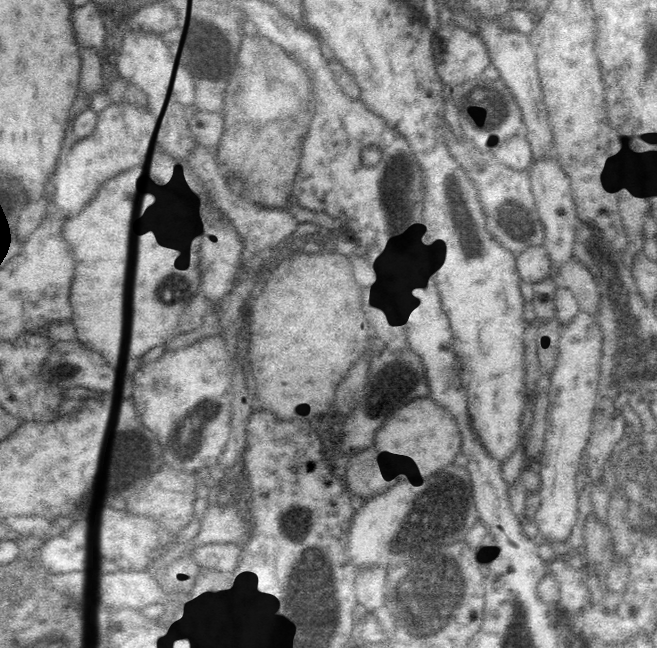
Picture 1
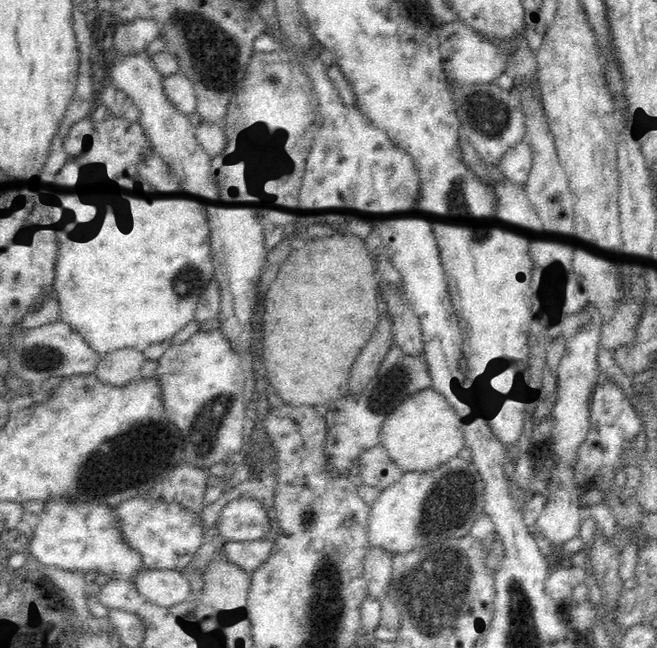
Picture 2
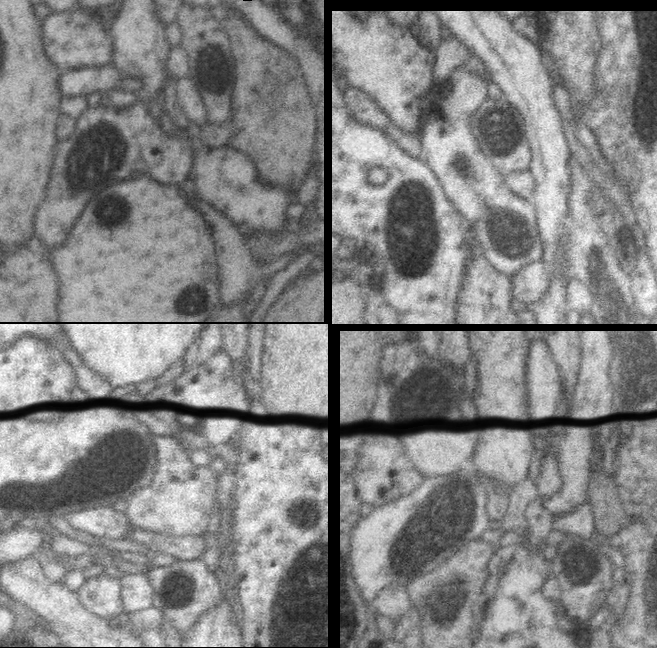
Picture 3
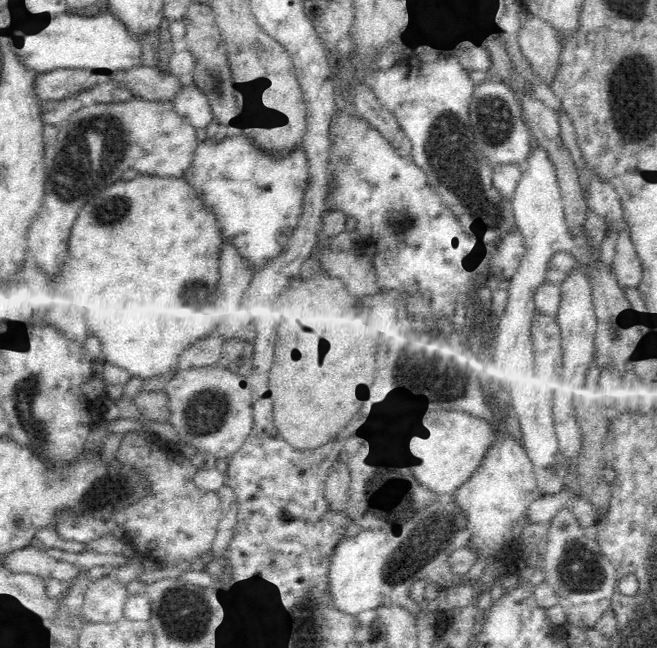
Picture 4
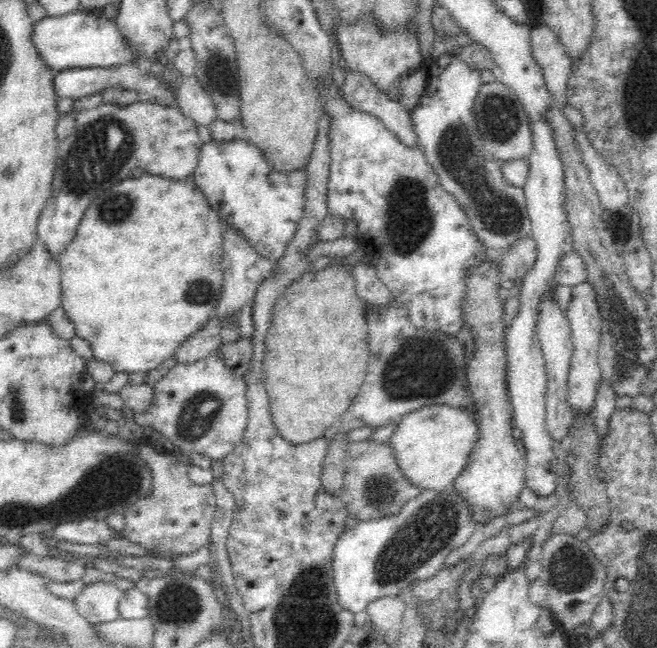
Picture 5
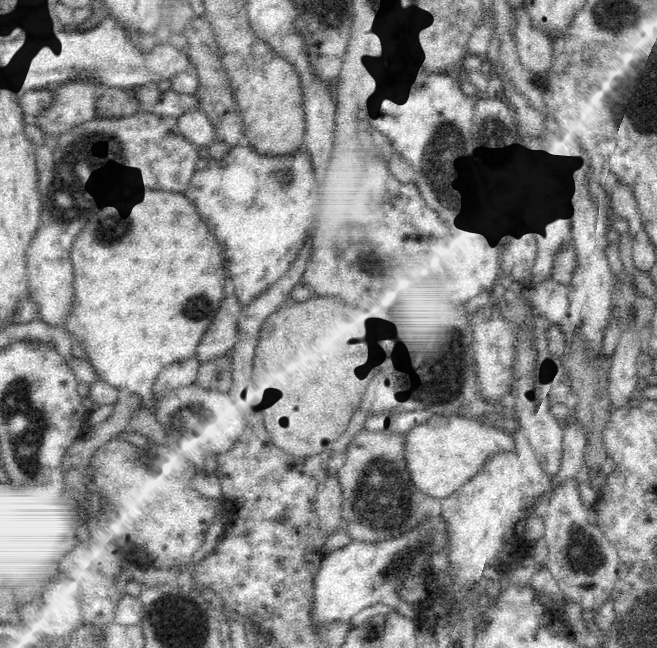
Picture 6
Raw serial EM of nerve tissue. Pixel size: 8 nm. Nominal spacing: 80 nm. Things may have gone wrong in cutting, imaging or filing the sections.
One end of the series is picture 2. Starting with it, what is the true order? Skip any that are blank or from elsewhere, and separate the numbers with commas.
2, 1, 3, 5, 4, 6

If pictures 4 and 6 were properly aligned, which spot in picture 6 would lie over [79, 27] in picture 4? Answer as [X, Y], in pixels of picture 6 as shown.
[78, 42]

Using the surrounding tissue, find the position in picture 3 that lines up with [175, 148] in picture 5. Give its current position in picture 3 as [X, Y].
[171, 153]

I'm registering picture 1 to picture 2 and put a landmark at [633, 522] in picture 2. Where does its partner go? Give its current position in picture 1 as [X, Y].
[630, 527]

